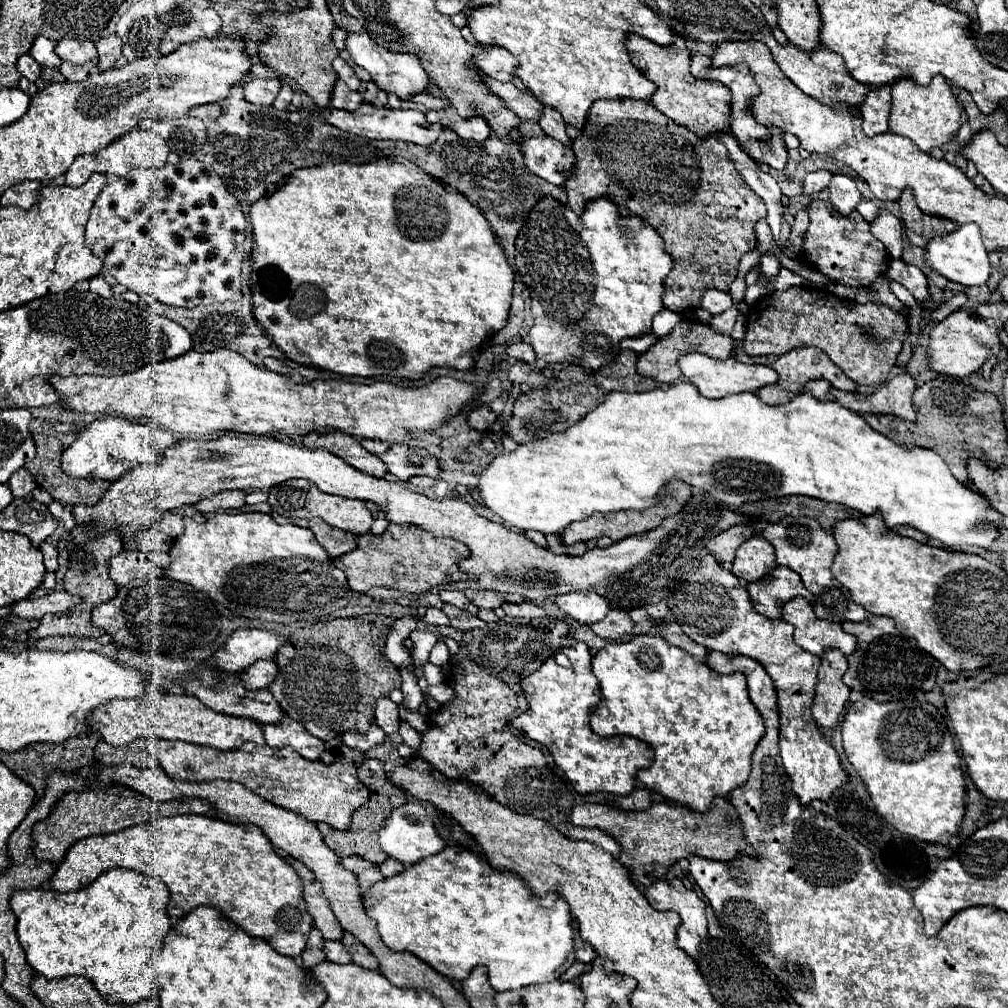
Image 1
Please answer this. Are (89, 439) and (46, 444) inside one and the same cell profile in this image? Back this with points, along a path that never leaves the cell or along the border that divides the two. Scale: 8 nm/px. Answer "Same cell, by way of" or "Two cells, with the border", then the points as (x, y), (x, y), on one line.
Two cells, with the border (64, 449), (60, 460), (61, 469), (70, 478), (83, 478), (91, 481), (101, 480), (110, 482)

